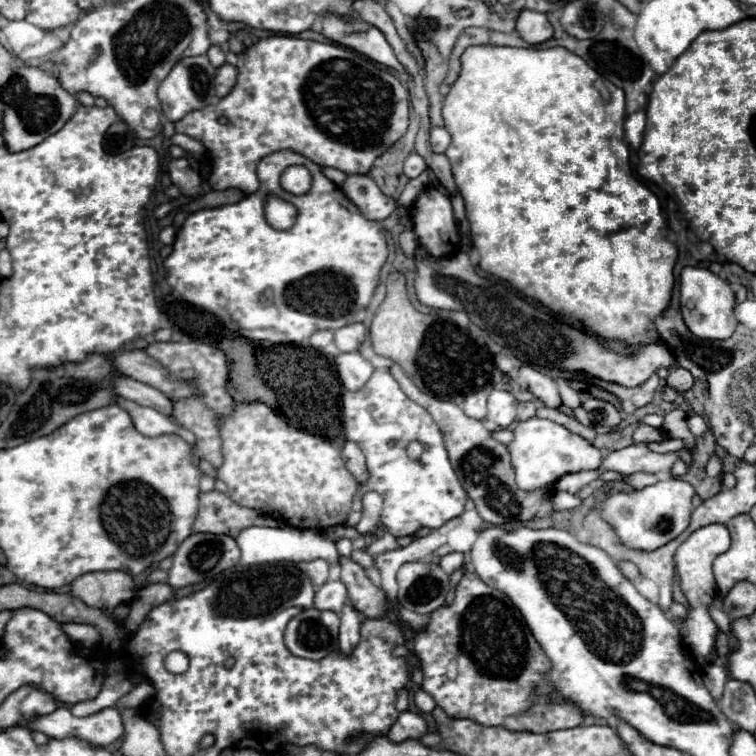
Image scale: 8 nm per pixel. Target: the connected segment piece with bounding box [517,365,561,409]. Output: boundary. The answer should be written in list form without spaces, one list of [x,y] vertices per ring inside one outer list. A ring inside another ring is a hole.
[[[523,365],[519,369],[519,373],[517,373],[517,383],[523,385],[537,399],[541,399],[547,407],[555,409],[555,407],[561,405],[561,397],[559,397],[559,391],[557,391],[557,383],[549,375],[537,371],[535,367]]]

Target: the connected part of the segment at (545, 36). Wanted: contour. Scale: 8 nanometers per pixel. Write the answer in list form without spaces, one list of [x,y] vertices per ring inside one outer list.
[[[525,9],[525,11],[521,11],[521,15],[517,19],[517,33],[529,45],[539,45],[539,43],[545,43],[553,37],[553,27],[551,27],[545,13]]]

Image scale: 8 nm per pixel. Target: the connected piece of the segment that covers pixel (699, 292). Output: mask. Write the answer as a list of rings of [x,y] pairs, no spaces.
[[[688,266],[681,271],[681,315],[689,331],[701,339],[729,339],[737,327],[737,319],[733,315],[733,307],[739,304],[730,284],[711,273],[709,269]]]

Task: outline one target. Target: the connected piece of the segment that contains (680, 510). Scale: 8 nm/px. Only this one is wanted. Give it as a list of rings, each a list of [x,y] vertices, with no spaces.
[[[671,477],[639,491],[609,493],[601,503],[597,503],[597,509],[601,511],[603,521],[611,525],[617,539],[625,547],[649,553],[667,545],[687,529],[693,513],[693,505],[691,505],[693,495],[695,489],[687,481],[679,477]]]

